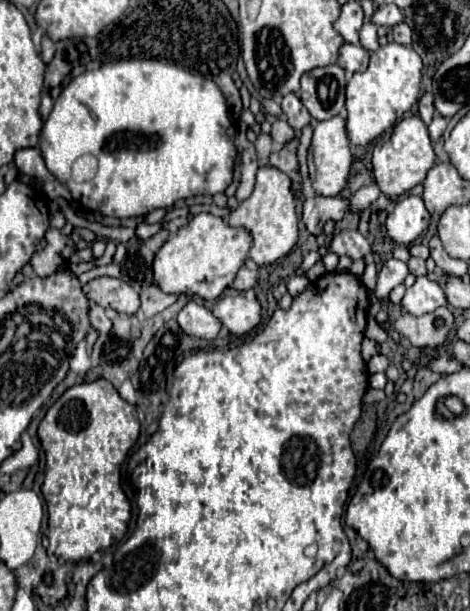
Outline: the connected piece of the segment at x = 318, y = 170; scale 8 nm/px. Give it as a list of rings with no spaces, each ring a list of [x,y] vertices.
[[[334,116],[330,120],[322,120],[314,126],[312,146],[308,150],[308,168],[310,168],[310,180],[318,196],[338,196],[348,182],[350,170],[352,170],[352,150],[350,140],[344,128],[344,118]]]

